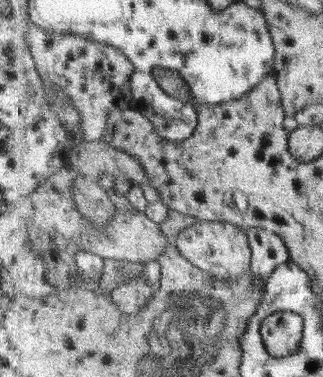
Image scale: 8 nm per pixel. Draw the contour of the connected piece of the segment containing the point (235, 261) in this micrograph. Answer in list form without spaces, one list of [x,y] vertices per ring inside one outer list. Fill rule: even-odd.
[[[196,221],[179,233],[176,244],[181,254],[196,267],[202,268],[218,281],[230,281],[251,273],[252,249],[246,228],[228,222]]]

